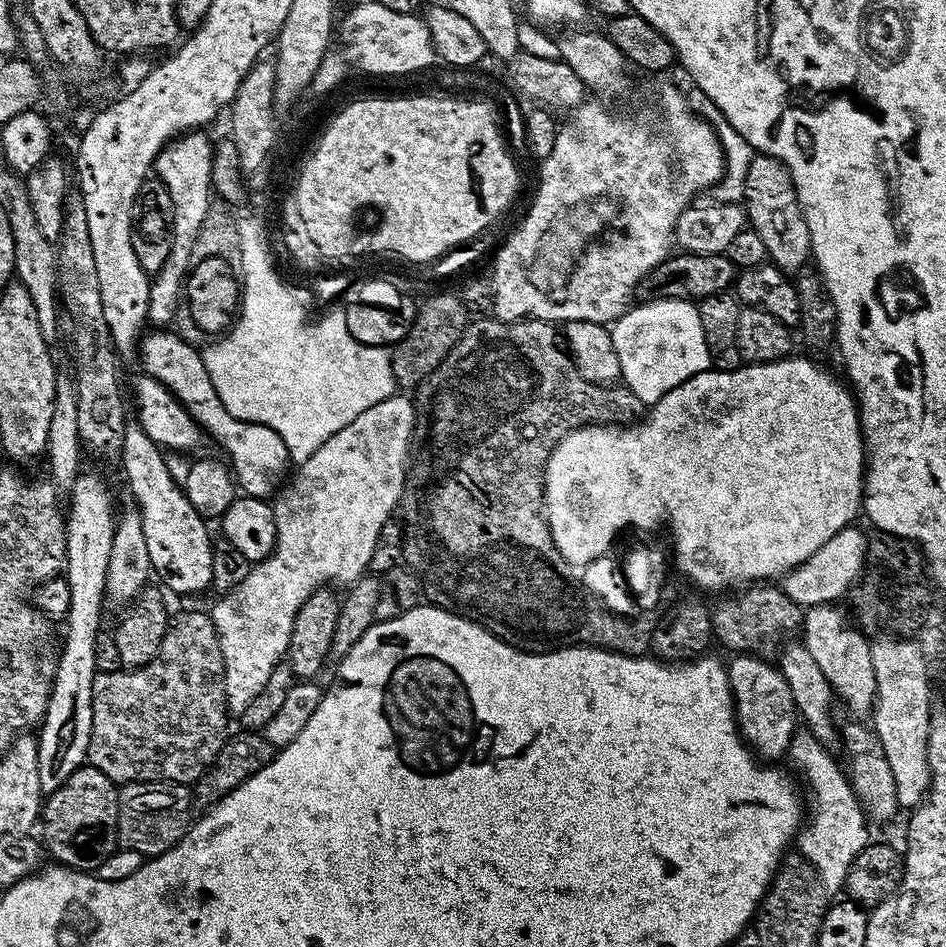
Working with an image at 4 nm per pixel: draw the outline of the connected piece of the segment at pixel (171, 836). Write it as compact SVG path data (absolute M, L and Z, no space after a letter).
M126 784L118 798L119 843L125 849L137 851L143 858L161 856L175 846L190 827L188 811L194 808L194 792L187 784Z

